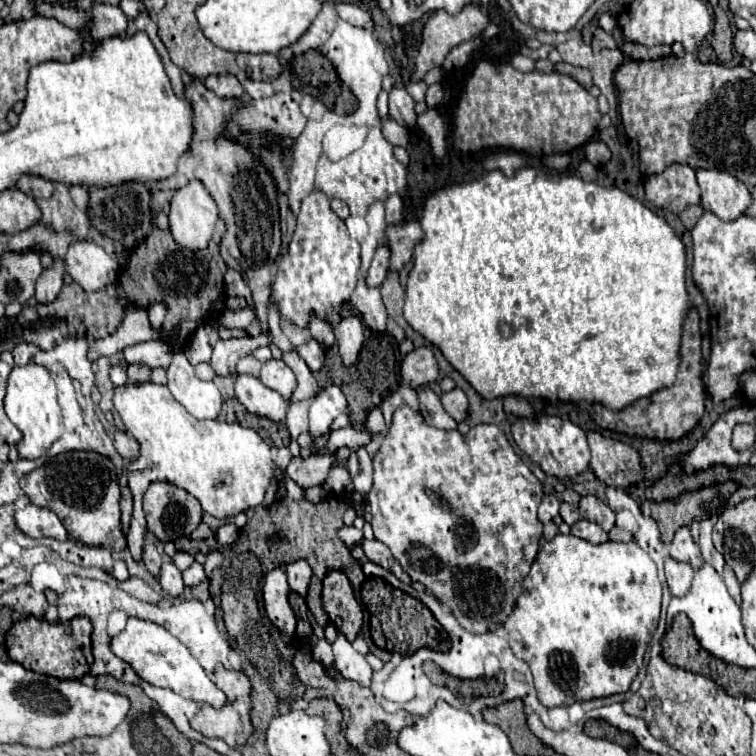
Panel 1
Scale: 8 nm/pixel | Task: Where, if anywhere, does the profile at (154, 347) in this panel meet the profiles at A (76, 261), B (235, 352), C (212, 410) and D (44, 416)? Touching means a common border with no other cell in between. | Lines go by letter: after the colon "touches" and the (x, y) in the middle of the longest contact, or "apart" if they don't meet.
A: apart
B: apart
C: touches (171, 359)
D: apart

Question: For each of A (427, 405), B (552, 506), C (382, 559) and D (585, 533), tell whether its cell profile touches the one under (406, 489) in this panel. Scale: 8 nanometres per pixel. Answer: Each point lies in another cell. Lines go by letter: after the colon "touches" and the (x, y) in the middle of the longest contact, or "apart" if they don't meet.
A: touches (433, 426)
B: touches (537, 510)
C: touches (394, 557)
D: apart

